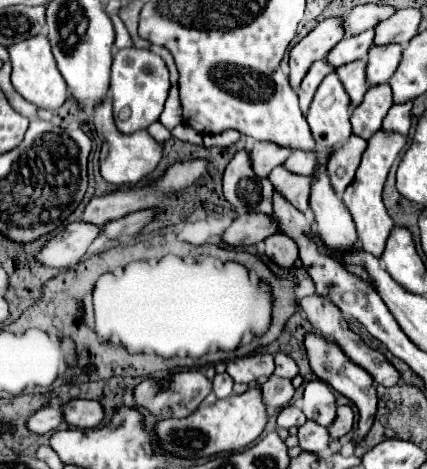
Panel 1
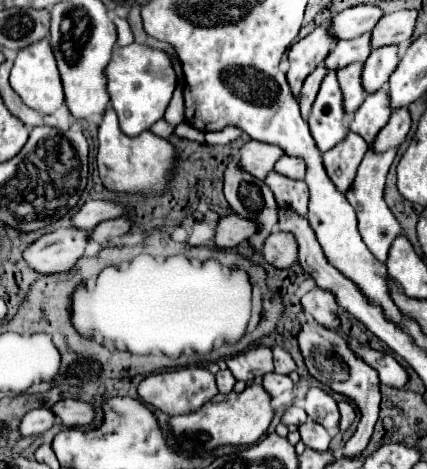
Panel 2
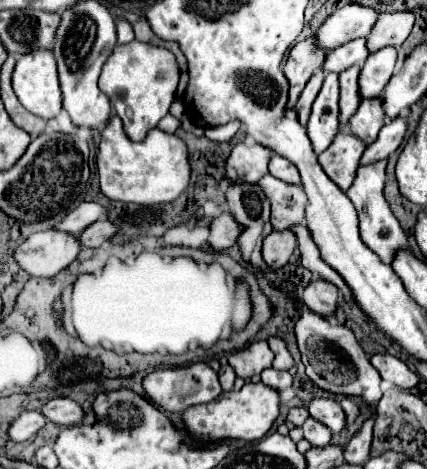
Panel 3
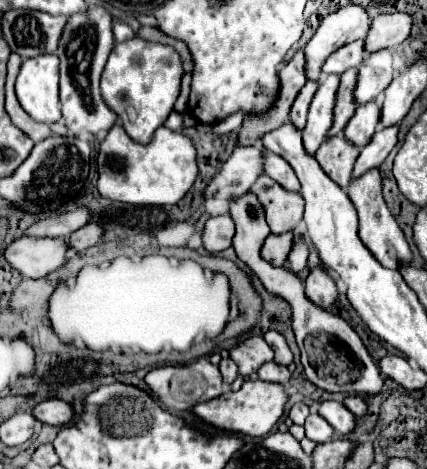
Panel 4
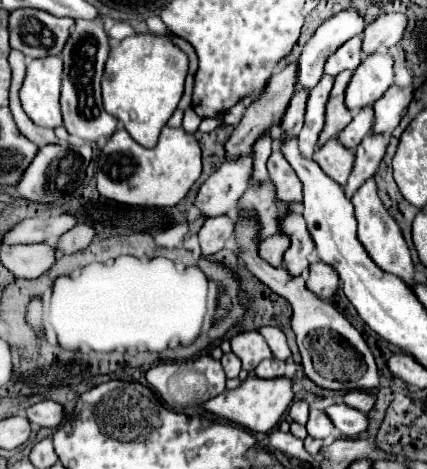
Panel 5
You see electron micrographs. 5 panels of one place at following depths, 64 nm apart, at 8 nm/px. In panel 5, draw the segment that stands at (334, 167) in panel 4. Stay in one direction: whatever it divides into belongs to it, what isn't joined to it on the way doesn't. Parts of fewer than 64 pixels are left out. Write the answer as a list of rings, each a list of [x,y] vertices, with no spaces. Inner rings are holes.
[[[332,138],[328,140],[322,148],[318,148],[312,156],[320,168],[332,176],[332,180],[336,180],[342,188],[346,186],[346,180],[352,172],[352,166],[354,166],[354,152],[350,152],[344,144],[340,144],[338,138]]]

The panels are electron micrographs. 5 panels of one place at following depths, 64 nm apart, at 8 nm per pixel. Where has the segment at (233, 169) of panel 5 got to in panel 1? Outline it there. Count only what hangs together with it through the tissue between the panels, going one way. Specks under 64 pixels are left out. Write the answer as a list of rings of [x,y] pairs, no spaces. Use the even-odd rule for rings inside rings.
[[[256,142],[250,150],[252,168],[258,176],[268,176],[276,166],[284,164],[284,160],[292,154],[292,148],[278,146],[272,142]]]

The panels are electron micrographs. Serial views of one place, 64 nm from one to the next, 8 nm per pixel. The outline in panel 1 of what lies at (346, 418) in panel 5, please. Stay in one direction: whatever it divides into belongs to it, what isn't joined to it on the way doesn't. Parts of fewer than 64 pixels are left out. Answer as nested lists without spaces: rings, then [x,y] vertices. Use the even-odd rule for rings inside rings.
[[[312,380],[304,388],[302,412],[308,420],[318,422],[320,426],[330,426],[336,418],[336,398],[328,384],[322,380]]]

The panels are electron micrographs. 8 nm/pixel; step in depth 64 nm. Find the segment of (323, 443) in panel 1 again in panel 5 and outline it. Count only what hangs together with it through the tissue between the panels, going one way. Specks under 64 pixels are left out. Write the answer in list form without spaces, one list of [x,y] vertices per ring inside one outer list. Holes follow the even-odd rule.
[[[312,408],[310,418],[306,422],[306,430],[308,430],[308,436],[312,436],[312,438],[328,440],[334,434],[334,424],[328,420],[328,416],[322,410]]]

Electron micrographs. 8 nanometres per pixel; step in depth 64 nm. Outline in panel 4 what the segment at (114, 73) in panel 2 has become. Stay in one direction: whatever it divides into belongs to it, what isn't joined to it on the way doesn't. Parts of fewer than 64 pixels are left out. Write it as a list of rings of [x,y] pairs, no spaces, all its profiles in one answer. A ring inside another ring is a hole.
[[[134,36],[132,40],[120,42],[112,48],[112,54],[102,72],[100,88],[104,102],[118,114],[126,134],[134,142],[146,144],[148,138],[152,138],[154,130],[164,124],[178,98],[182,74],[184,70],[180,56],[170,46],[146,42]]]

